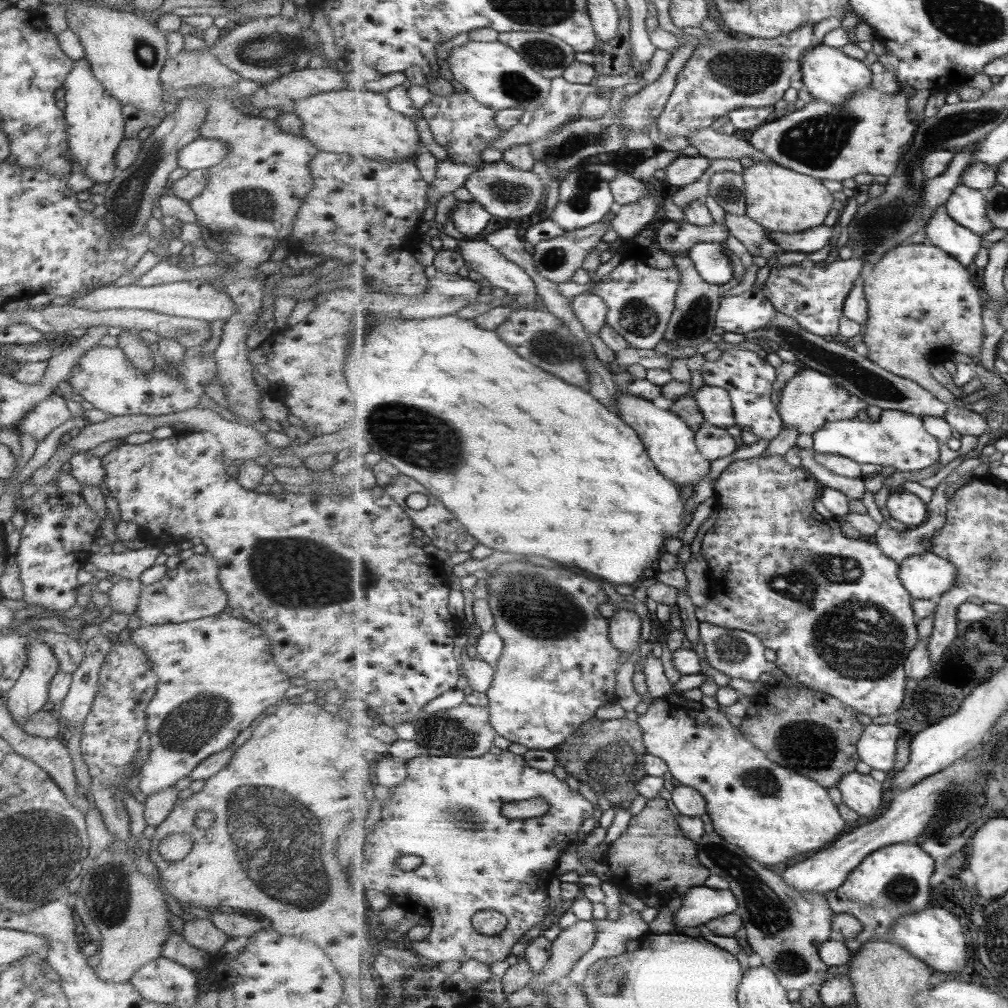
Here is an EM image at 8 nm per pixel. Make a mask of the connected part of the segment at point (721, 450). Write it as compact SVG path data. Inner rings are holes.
M708 422L697 432L697 443L702 454L710 460L732 456L739 449L738 440L727 428L720 428Z

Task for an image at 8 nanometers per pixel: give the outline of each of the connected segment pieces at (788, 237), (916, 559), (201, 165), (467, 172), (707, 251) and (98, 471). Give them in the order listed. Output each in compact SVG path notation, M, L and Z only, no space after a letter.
M822 226L812 228L810 231L798 232L798 234L786 234L786 232L771 232L772 239L780 244L784 253L802 252L812 254L824 250L834 236L834 227Z
M934 551L912 555L901 564L901 579L915 599L940 600L957 583L957 565Z
M198 137L178 155L178 166L186 170L208 169L220 164L227 155L227 144L218 139Z
M451 158L439 161L437 177L431 182L430 206L437 205L444 196L455 194L460 188L466 186L474 171L477 170L477 166L460 164Z
M701 242L689 253L706 282L721 285L734 280L736 276L734 265L724 250L726 250L724 243Z
M76 451L68 459L70 463L69 474L72 474L82 485L96 485L106 480L106 470L102 461L94 457L90 451Z

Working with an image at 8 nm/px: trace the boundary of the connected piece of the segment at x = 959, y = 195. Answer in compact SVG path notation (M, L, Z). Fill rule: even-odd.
M962 184L955 190L947 208L958 224L982 237L996 229L989 218L989 201L984 191Z

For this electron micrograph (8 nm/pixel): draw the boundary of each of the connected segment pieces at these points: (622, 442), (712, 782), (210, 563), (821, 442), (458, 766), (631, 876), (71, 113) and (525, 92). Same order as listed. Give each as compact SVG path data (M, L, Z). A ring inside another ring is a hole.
M450 315L450 316L445 316L445 317L438 317L438 318L429 318L429 319L416 319L416 320L404 320L404 319L388 319L388 320L387 320L387 321L382 321L382 322L378 322L378 321L376 321L376 324L372 324L372 326L370 326L370 332L368 332L368 334L366 334L366 340L364 340L364 344L362 344L362 340L356 340L356 344L352 344L352 343L350 343L350 348L348 348L348 352L347 352L347 355L346 355L346 362L345 362L345 366L346 366L346 368L345 368L345 372L344 372L344 373L345 373L345 379L346 379L346 384L347 384L347 385L346 385L346 388L348 388L348 396L346 396L346 402L348 402L348 404L351 404L351 405L350 405L350 408L351 408L351 409L352 409L352 411L354 411L354 413L355 413L355 414L356 414L356 415L357 415L357 417L356 417L356 418L348 418L348 420L346 420L346 424L343 424L343 425L342 425L342 426L340 426L340 424L338 424L338 428L343 428L343 429L344 429L344 426L346 426L346 428L348 428L348 429L356 429L356 430L357 430L357 431L358 431L358 432L360 432L360 431L361 431L361 430L362 430L362 429L364 429L364 430L365 430L365 437L366 437L366 438L367 438L367 449L366 449L366 451L367 451L367 452L368 452L368 453L369 453L369 454L370 454L370 456L371 456L371 457L373 457L373 459L381 459L381 460L387 460L387 461L388 461L388 462L391 462L391 463L392 463L392 464L393 464L393 465L394 465L394 466L395 466L395 467L396 467L396 468L398 468L398 469L400 469L400 470L401 470L401 472L404 472L404 474L408 474L408 476L410 476L410 477L411 477L411 478L414 478L414 479L415 479L415 480L418 480L418 482L420 482L420 483L422 483L422 484L424 484L424 486L427 486L427 487L428 487L428 490L429 490L429 492L430 492L430 494L432 494L432 496L433 496L433 495L436 495L436 496L438 496L438 498L441 498L441 499L442 499L442 502L444 502L444 504L446 504L446 506L447 506L447 507L448 507L448 508L449 508L449 509L450 509L450 510L453 510L453 511L454 511L454 512L455 512L455 513L456 513L456 514L457 514L457 515L458 515L458 518L459 518L459 519L460 519L460 522L462 522L462 524L464 524L464 526L465 526L465 527L466 527L466 528L467 528L467 529L468 529L468 530L469 530L469 531L470 531L470 532L471 532L471 533L472 533L472 534L473 534L473 535L474 535L474 536L475 536L475 537L476 537L476 538L477 538L477 539L478 539L478 540L479 540L479 541L480 541L480 542L481 542L481 543L482 543L482 544L485 544L485 545L486 545L486 546L488 546L488 547L491 547L491 548L493 548L493 549L494 549L494 550L498 550L498 551L502 551L502 552L511 552L511 553L513 553L513 552L515 552L515 553L516 553L516 554L523 554L523 555L530 555L530 554L542 554L542 556L548 556L548 558L552 558L552 560L556 560L556 562L562 562L562 564L568 564L568 566L580 566L580 568L586 568L586 570L588 570L588 572L592 572L592 574L598 574L598 576L602 576L602 578L598 578L598 579L602 579L602 580L604 580L604 581L608 581L608 582L610 582L610 583L612 583L612 584L614 584L614 585L618 585L618 584L628 584L628 585L631 585L631 586L634 586L634 585L635 585L635 584L636 584L636 583L637 583L637 582L638 582L638 581L639 581L639 580L640 580L640 579L641 579L641 578L642 578L642 576L644 576L644 573L645 573L645 572L646 572L646 571L647 571L647 570L648 570L648 568L650 568L650 566L652 566L652 565L653 565L653 564L654 564L654 563L658 563L658 561L659 561L659 559L660 559L660 558L661 558L661 556L662 556L662 555L663 555L663 554L662 554L662 550L666 550L666 549L665 549L665 548L664 548L664 542L666 542L666 538L668 538L668 536L671 536L671 537L674 537L674 538L682 538L682 536L680 536L680 533L681 533L681 532L682 532L682 531L683 531L683 530L684 530L684 529L685 529L685 528L686 528L686 526L687 526L687 525L688 525L688 524L687 524L687 522L685 522L685 516L686 516L686 515L687 515L687 502L688 502L688 501L689 501L689 500L690 500L690 499L691 499L691 497L690 497L690 498L688 498L688 499L687 499L687 500L686 500L686 499L682 499L682 492L681 492L681 491L680 491L680 487L679 487L679 486L678 486L678 485L677 485L677 483L676 483L676 482L674 482L674 481L672 481L672 480L670 480L670 478L668 478L668 477L666 477L666 474L664 474L664 473L662 473L662 471L661 471L661 469L660 469L660 468L658 468L658 467L657 467L657 464L656 464L656 463L655 463L655 462L654 462L654 461L653 461L653 457L651 457L651 456L650 456L650 453L649 453L649 449L648 449L648 448L647 448L647 446L646 446L646 445L645 445L645 441L644 441L644 440L642 440L642 439L641 439L641 435L640 435L640 433L639 433L639 432L638 432L638 431L637 431L637 429L635 429L635 428L632 428L632 426L630 426L630 425L629 425L629 424L628 424L628 423L627 423L627 422L626 422L626 421L625 421L625 420L624 420L624 419L623 419L623 418L622 418L622 416L620 416L620 415L619 415L619 414L618 414L618 413L615 413L615 412L614 412L614 411L613 411L613 410L611 410L611 409L610 409L610 408L608 408L608 407L607 407L607 406L606 406L606 405L605 405L605 404L602 404L602 401L601 401L601 400L598 400L598 399L597 399L597 397L595 397L595 396L592 396L592 394L590 394L590 391L588 391L588 392L586 392L586 390L582 390L582 388L578 388L578 385L574 385L574 386L572 386L572 384L566 384L566 382L564 382L564 379L563 379L563 378L558 378L558 376L556 376L556 375L555 375L555 374L554 374L554 373L552 373L552 374L550 374L550 372L546 372L546 369L543 369L543 368L540 368L540 367L539 367L539 366L538 366L538 365L537 365L537 364L532 364L532 362L528 362L528 360L524 360L524 358L522 358L522 356L520 356L520 354L518 354L518 351L517 351L517 349L516 349L516 350L514 350L514 347L512 347L512 346L509 346L509 345L508 345L508 344L507 344L507 343L506 343L506 342L505 342L505 341L504 341L504 340L502 340L502 338L501 338L501 337L500 337L500 336L499 336L499 334L498 334L498 332L497 332L497 331L494 331L494 330L484 330L484 328L480 328L480 326L478 326L478 324L476 324L476 322L475 322L475 321L474 321L474 319L472 319L472 320L468 320L468 319L465 319L465 318L462 318L462 317L461 317L461 316L460 316L460 315Z
M674 691L671 695L656 699L654 705L637 722L645 730L649 754L664 759L682 785L693 786L706 797L708 816L715 826L714 832L743 848L754 860L778 868L806 851L822 852L834 846L846 834L846 820L840 815L836 802L832 801L828 788L809 776L774 762L742 733L740 726L734 726L728 720L724 710L710 708L698 700L688 700L682 692Z
M208 552L196 553L186 560L181 560L176 568L168 570L162 580L150 586L143 585L136 614L142 625L188 622L197 618L219 615L228 606L228 595L218 581L216 559Z
M884 409L869 421L856 417L831 422L814 434L814 449L820 454L850 457L862 464L893 466L902 472L926 470L940 460L940 439L928 432L925 419L902 410Z
M509 750L478 758L426 753L408 763L409 777L393 789L394 796L370 825L366 862L351 862L348 866L350 884L356 887L364 885L377 900L420 913L424 922L432 924L432 932L425 940L412 942L412 950L423 961L435 965L448 961L480 960L490 966L502 962L528 930L550 917L546 900L550 896L550 880L556 876L560 858L570 846L579 843L584 822L588 818L597 819L600 812L596 810L596 804L580 791L575 791L567 779L561 779L555 771L534 768L526 756L512 754ZM532 798L544 798L551 805L547 814L526 820L510 820L502 814L504 804ZM409 854L421 856L422 865L411 871L400 870L398 860ZM483 910L503 912L509 918L509 927L496 936L478 932L473 918Z
M661 797L648 801L647 807L633 816L628 832L613 842L604 861L613 872L611 882L652 904L658 898L666 905L674 898L685 900L693 888L706 886L713 875L699 857L699 843L685 835L677 816L668 808L668 800Z
M85 56L73 62L63 88L66 91L64 112L73 160L80 164L82 171L95 183L108 184L116 176L115 152L121 140L125 138L123 104L104 90L102 83L96 80L91 64Z
M500 39L494 42L468 41L451 49L449 66L454 78L486 106L504 110L523 108L536 112L552 95L553 80L538 72L515 48Z

